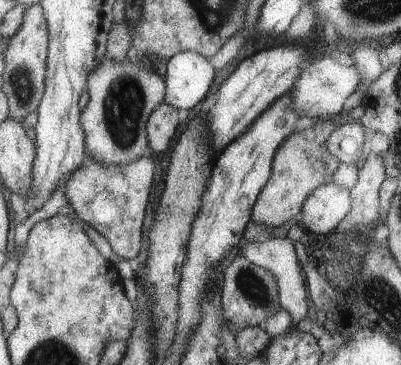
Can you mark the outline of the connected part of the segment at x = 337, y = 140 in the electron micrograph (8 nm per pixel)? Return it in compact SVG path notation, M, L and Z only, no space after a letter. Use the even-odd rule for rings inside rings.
M362 120L346 123L336 129L327 142L329 151L342 163L356 165L363 157L368 130Z

